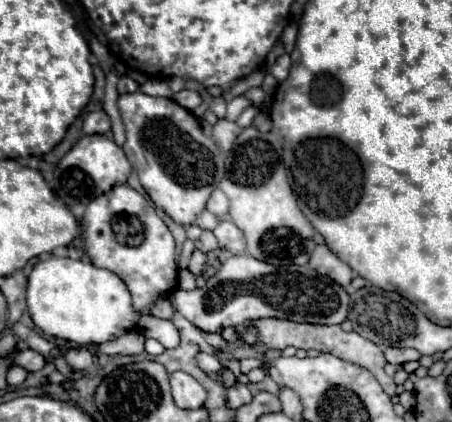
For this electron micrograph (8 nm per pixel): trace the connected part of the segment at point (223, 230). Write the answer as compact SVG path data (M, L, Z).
M220 221L218 227L214 229L214 235L216 235L222 249L226 249L226 251L230 251L234 255L246 251L244 233L232 221Z

